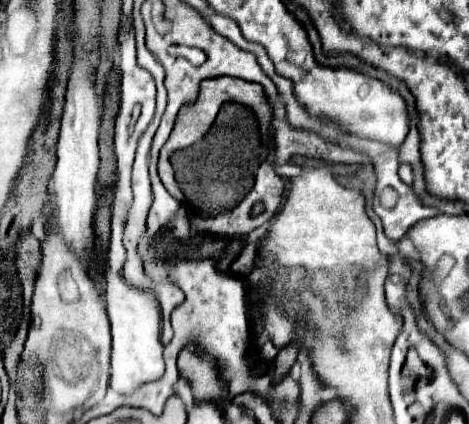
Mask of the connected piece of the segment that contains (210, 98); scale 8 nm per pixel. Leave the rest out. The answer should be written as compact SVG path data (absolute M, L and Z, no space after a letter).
M220 76L220 78L210 78L210 80L202 80L200 82L200 94L198 94L198 100L190 106L184 106L180 112L178 112L178 118L176 118L176 124L172 128L172 134L168 138L168 142L162 146L160 150L160 158L158 158L158 174L160 174L160 180L164 184L164 188L176 198L182 202L182 192L178 188L178 182L174 178L174 170L172 170L172 164L170 164L170 154L176 152L176 150L182 150L182 148L188 148L192 144L196 144L198 140L202 140L202 136L210 130L220 106L224 102L238 102L238 104L244 104L250 112L252 112L252 118L254 120L266 120L266 126L270 126L270 118L272 118L272 110L266 102L266 96L264 96L264 90L262 86L258 84L250 84L250 82L244 82L240 78L232 78L232 76Z

